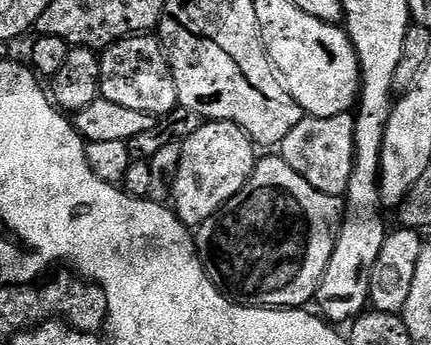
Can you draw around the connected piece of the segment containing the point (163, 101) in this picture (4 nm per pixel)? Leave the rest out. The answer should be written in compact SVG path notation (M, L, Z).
M152 34L130 35L112 45L100 56L101 92L100 96L124 108L151 114L160 118L176 110L178 97L176 84L172 79L170 62L163 49L161 39Z

